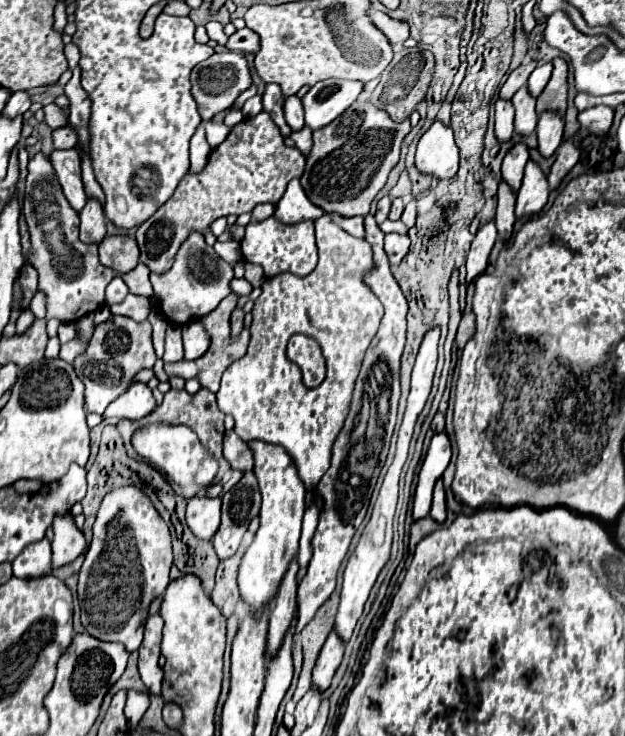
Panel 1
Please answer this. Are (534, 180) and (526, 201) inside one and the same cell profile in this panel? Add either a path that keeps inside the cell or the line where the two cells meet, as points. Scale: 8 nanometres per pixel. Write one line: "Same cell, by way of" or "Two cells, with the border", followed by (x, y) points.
Same cell, by way of (530, 191)

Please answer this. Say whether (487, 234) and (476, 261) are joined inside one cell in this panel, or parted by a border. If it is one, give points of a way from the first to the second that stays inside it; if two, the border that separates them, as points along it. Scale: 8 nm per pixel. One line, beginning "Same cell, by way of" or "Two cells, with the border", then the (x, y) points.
Same cell, by way of (484, 247)

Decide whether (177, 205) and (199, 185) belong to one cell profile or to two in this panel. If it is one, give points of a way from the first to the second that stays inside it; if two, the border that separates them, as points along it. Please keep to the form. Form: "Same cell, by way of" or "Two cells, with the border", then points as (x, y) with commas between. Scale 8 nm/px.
Same cell, by way of (192, 200)

